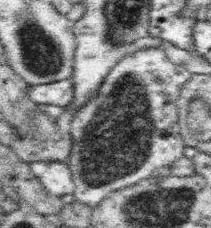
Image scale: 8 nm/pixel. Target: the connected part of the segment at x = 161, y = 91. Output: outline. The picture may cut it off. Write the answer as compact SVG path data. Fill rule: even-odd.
M160 47L137 49L111 68L92 100L88 100L70 122L72 148L68 165L75 184L73 195L76 201L93 208L109 192L131 187L148 177L160 176L175 160L184 157L186 146L178 127L178 101L180 89L191 76L192 73L183 66L168 60Z

